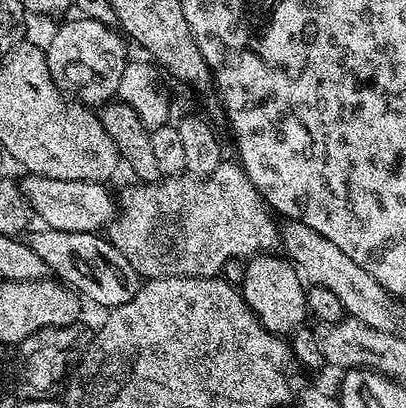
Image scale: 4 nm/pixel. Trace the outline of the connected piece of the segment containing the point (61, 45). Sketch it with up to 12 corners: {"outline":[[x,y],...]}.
{"outline":[[73,16],[45,48],[51,78],[84,105],[124,83],[126,39]]}

